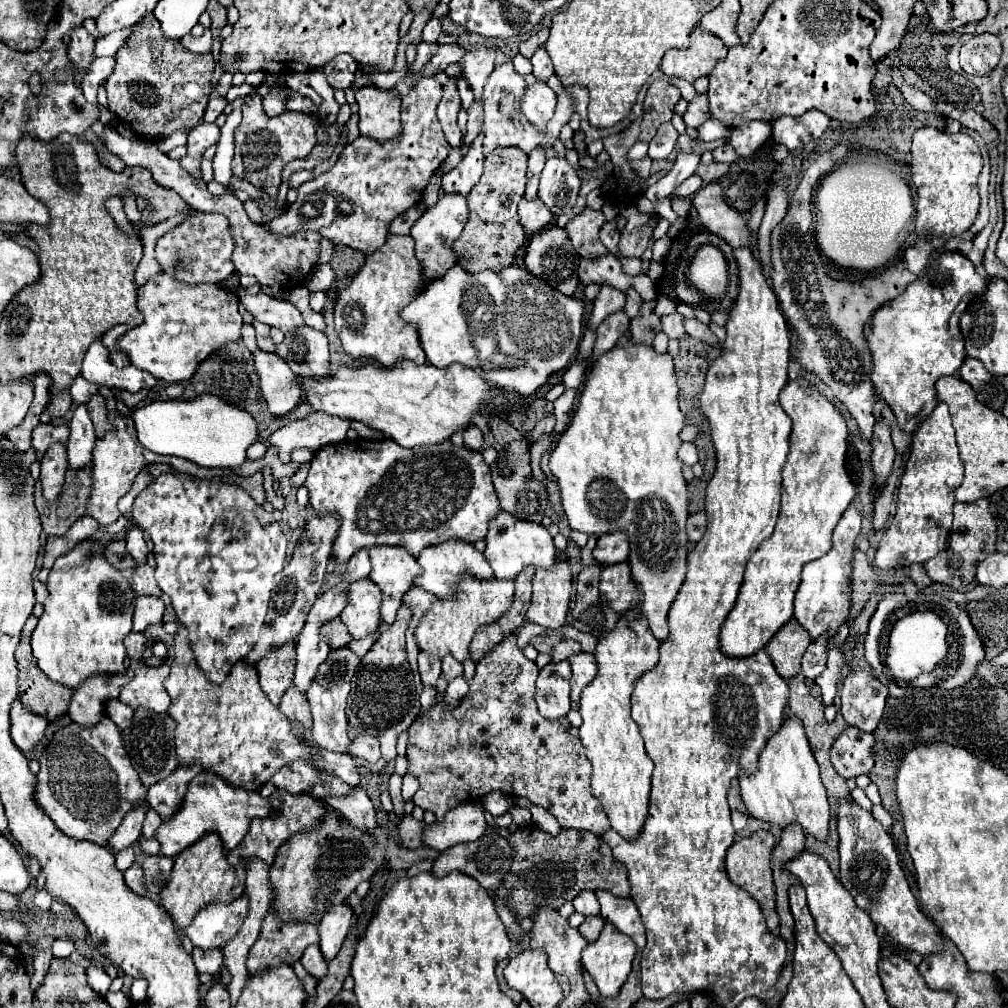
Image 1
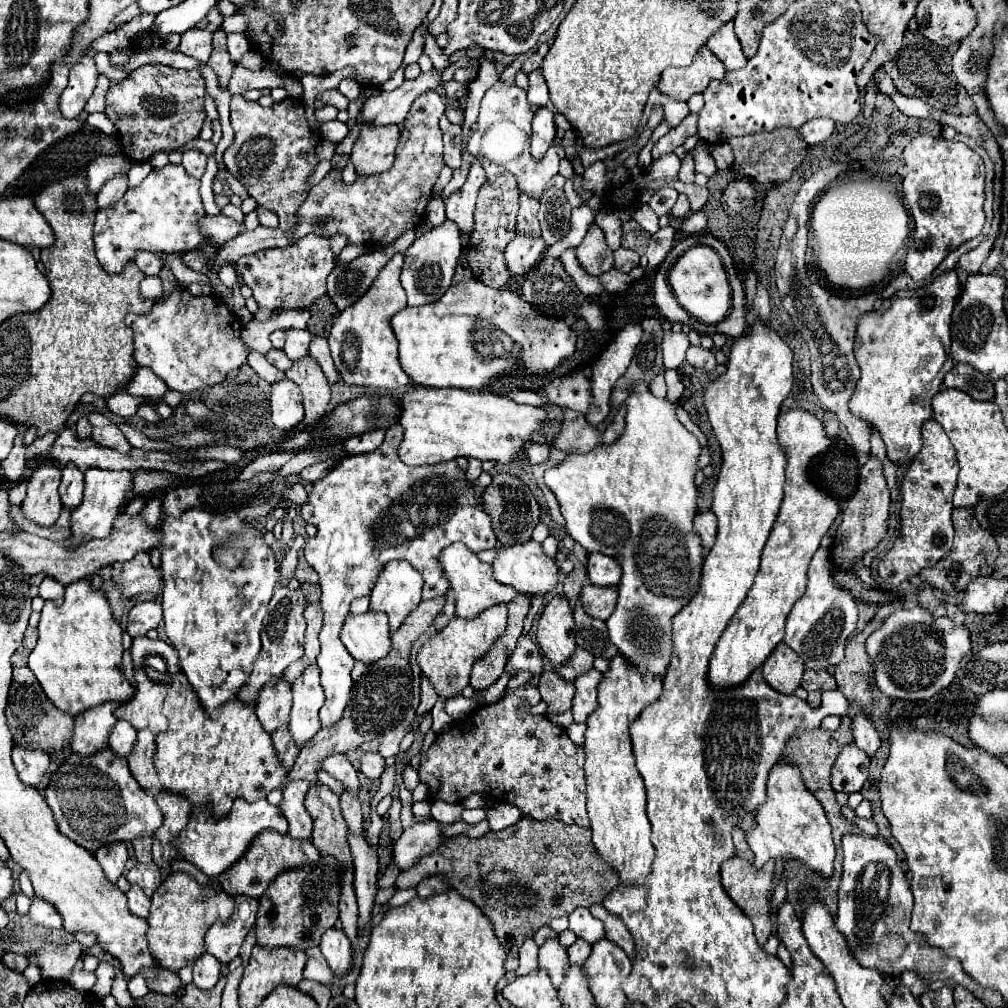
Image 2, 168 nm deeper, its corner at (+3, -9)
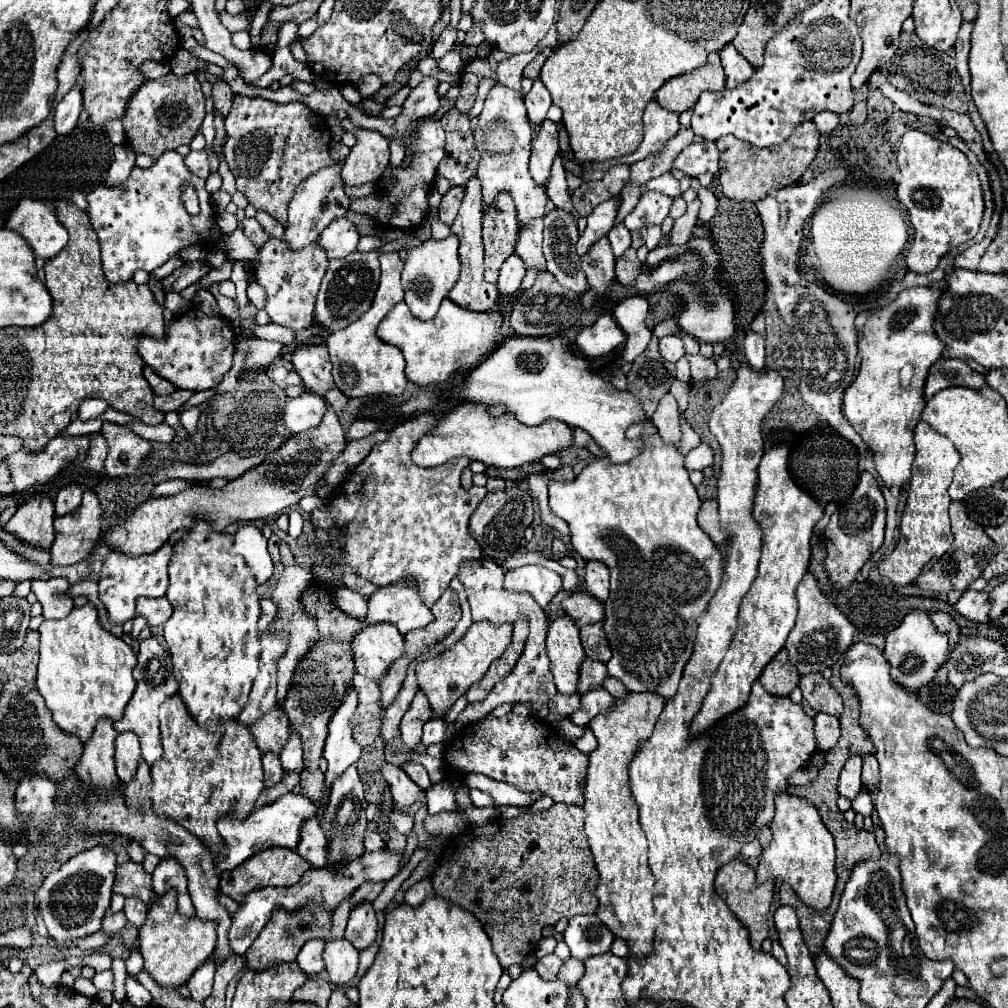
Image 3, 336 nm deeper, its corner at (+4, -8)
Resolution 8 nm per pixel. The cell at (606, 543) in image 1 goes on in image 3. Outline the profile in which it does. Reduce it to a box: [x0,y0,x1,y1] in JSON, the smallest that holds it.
[584,561,610,601]

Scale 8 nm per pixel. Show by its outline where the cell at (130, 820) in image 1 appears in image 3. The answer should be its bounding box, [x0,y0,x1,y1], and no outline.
[34,847,116,945]

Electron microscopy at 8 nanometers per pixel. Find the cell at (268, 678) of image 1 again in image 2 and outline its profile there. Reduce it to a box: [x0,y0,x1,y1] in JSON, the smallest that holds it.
[257,676,291,732]

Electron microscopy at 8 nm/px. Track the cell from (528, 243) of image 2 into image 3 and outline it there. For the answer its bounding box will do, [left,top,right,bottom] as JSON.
[496,255,526,297]

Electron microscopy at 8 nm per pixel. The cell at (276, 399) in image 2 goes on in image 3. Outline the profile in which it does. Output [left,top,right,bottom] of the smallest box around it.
[284,393,326,433]

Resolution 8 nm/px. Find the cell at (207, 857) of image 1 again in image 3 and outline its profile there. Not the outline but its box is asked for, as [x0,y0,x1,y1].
[138,891,216,989]

